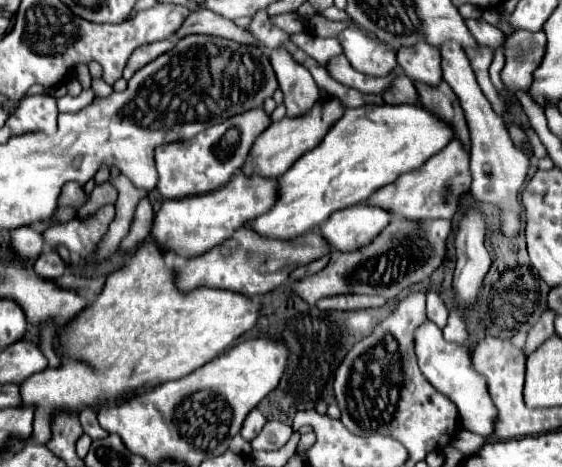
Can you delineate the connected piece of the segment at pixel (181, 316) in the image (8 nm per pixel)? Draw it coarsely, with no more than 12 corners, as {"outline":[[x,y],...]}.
{"outline":[[158,243],[60,329],[22,383],[54,411],[182,379],[256,325],[260,301],[176,287]]}

